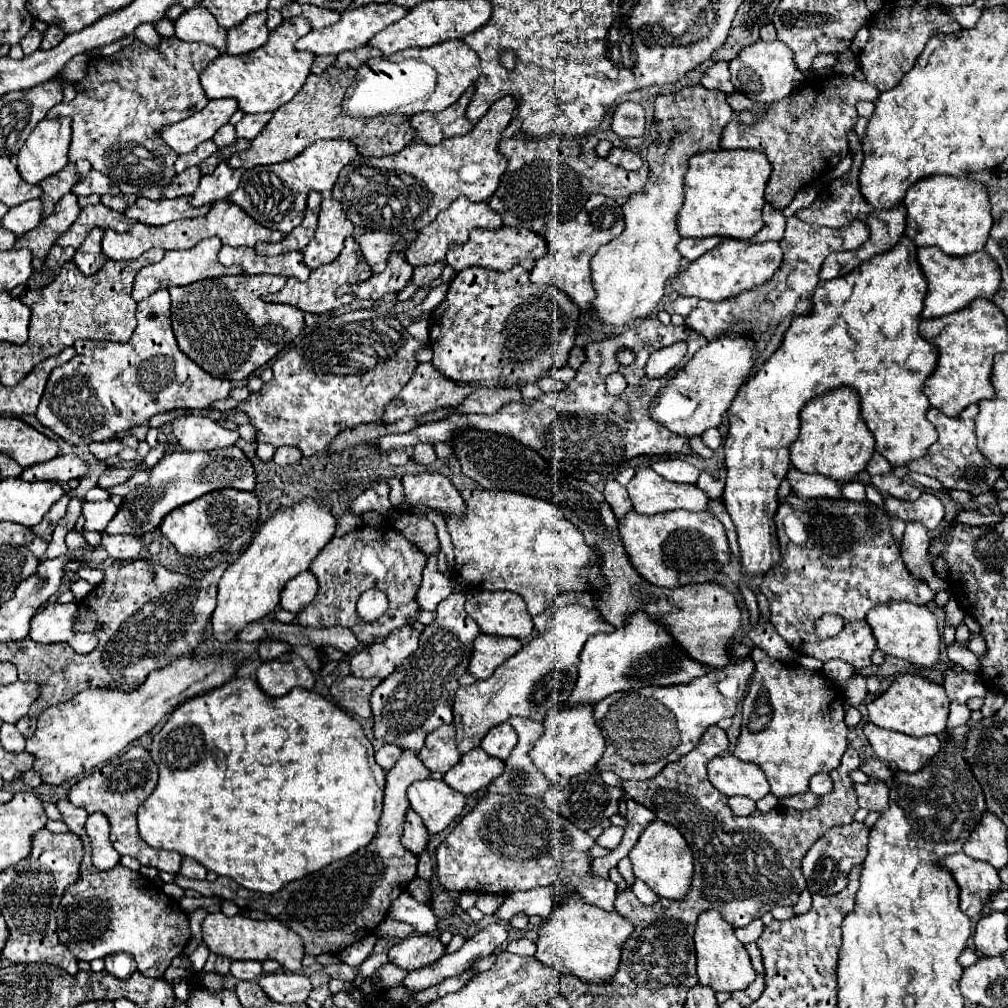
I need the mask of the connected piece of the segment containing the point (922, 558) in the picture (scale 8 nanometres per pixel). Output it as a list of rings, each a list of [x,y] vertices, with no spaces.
[[[909,522],[905,536],[903,536],[903,546],[901,546],[901,558],[905,562],[905,566],[909,568],[909,572],[913,576],[923,578],[929,588],[937,590],[949,590],[947,580],[941,580],[937,576],[937,572],[933,570],[933,564],[929,562],[927,556],[929,550],[929,532],[923,524],[919,522]]]

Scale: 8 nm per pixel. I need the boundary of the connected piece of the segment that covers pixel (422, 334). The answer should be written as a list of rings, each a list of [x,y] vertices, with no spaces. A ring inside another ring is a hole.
[[[425,320],[411,324],[407,330],[409,330],[411,336],[415,336],[417,340],[427,340],[427,338],[429,338],[429,328],[427,328],[427,322],[425,322]]]

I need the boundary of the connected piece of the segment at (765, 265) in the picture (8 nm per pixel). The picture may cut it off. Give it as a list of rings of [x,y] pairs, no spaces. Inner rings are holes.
[[[723,238],[713,250],[709,250],[707,254],[691,262],[685,270],[681,270],[673,278],[671,286],[679,296],[689,296],[689,298],[693,296],[703,300],[725,300],[769,280],[779,268],[781,260],[783,260],[783,252],[779,242],[771,240],[761,244],[749,244],[737,238]]]

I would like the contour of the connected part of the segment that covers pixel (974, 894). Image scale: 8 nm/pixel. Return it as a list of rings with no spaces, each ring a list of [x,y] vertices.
[[[963,852],[943,856],[941,866],[951,872],[959,886],[959,900],[961,900],[961,910],[969,916],[975,918],[981,914],[983,904],[989,900],[989,896],[1001,888],[999,872],[983,862],[969,858]]]

